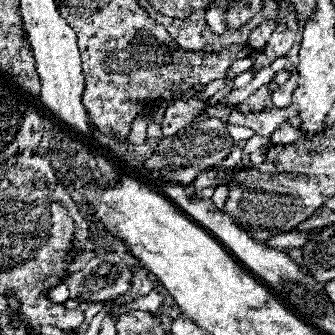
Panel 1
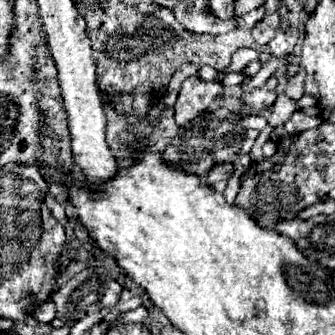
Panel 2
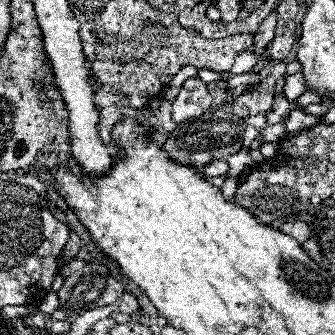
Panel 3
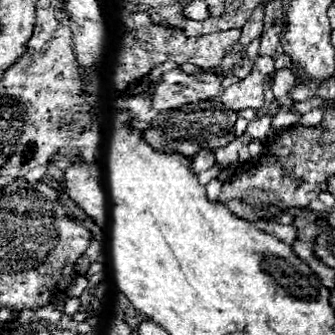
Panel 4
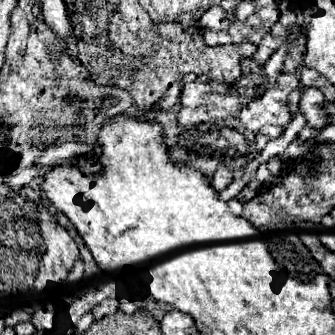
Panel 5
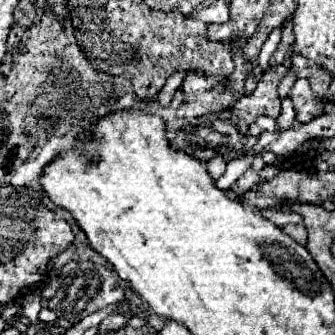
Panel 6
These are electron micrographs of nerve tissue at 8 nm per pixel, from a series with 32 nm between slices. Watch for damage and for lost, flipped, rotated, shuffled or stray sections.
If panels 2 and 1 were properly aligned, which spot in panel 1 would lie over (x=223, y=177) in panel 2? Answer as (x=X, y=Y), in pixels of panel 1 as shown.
(x=212, y=182)

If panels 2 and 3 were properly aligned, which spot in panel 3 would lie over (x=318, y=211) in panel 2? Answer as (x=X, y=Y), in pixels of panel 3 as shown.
(x=323, y=214)

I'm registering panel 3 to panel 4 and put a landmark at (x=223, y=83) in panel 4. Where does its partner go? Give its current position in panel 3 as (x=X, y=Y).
(x=233, y=92)

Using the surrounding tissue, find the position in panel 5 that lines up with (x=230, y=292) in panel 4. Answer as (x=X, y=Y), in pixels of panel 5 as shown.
(x=246, y=273)

